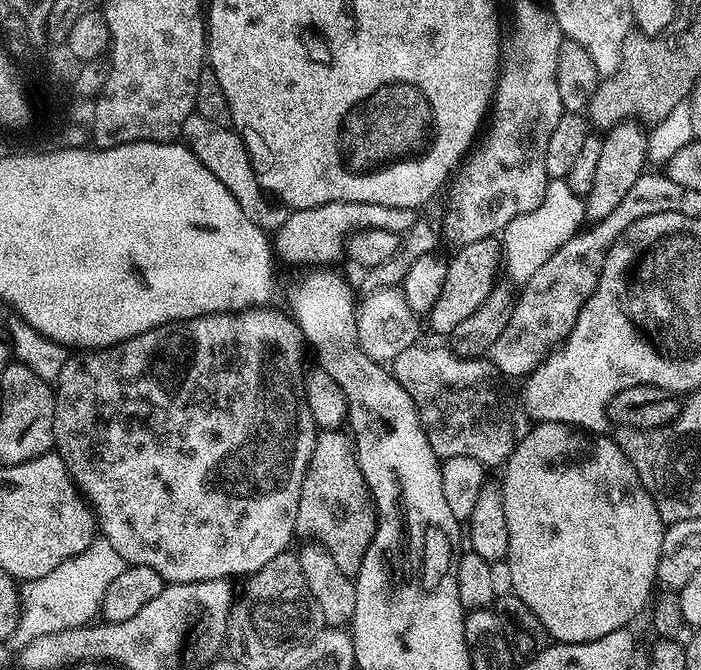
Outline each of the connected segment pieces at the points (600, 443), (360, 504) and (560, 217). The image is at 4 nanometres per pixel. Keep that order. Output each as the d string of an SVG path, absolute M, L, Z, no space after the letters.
M536 422L532 426L533 428L525 436L523 433L517 439L515 450L510 453L502 468L504 471L504 484L502 483L504 513L508 531L506 559L510 566L512 592L518 598L522 598L522 602L526 602L526 606L530 606L530 610L534 610L538 622L542 622L542 626L553 641L564 646L587 646L595 640L604 640L606 634L614 634L627 629L629 627L627 624L644 607L644 611L649 607L654 596L652 587L658 584L657 570L660 565L660 551L666 525L664 519L658 514L658 506L654 506L646 486L642 486L642 478L638 478L638 470L634 470L630 458L626 458L626 454L622 454L615 439L604 434L596 435L585 430L581 431L579 428L573 428L570 424L559 424L558 422Z
M324 430L317 435L316 445L310 454L306 474L302 478L302 490L298 498L298 518L296 519L296 536L308 542L318 542L338 562L338 570L355 577L362 566L362 558L370 546L378 527L376 502L368 488L366 478L360 473L358 458L353 441L343 436L340 430Z
M549 179L542 202L538 202L534 210L514 218L514 222L510 222L503 230L502 258L506 263L506 272L508 268L508 276L513 280L511 283L523 286L530 282L535 272L548 261L550 254L558 251L571 236L577 235L576 224L584 223L584 200L573 194L567 179Z

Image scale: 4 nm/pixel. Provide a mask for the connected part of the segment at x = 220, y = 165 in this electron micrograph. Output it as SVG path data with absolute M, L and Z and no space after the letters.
M193 114L186 118L182 140L198 158L198 162L202 162L202 166L206 166L206 170L210 170L210 174L214 174L214 178L218 178L218 182L222 182L222 186L226 186L226 190L230 190L230 194L234 194L234 202L238 202L238 206L242 206L242 214L246 214L246 218L250 218L250 222L254 222L259 228L265 230L278 229L282 226L282 222L286 222L289 209L276 202L268 204L269 197L266 195L265 189L260 187L260 179L256 177L252 159L239 132L232 128L219 128L214 126L214 122L206 122L206 118Z

